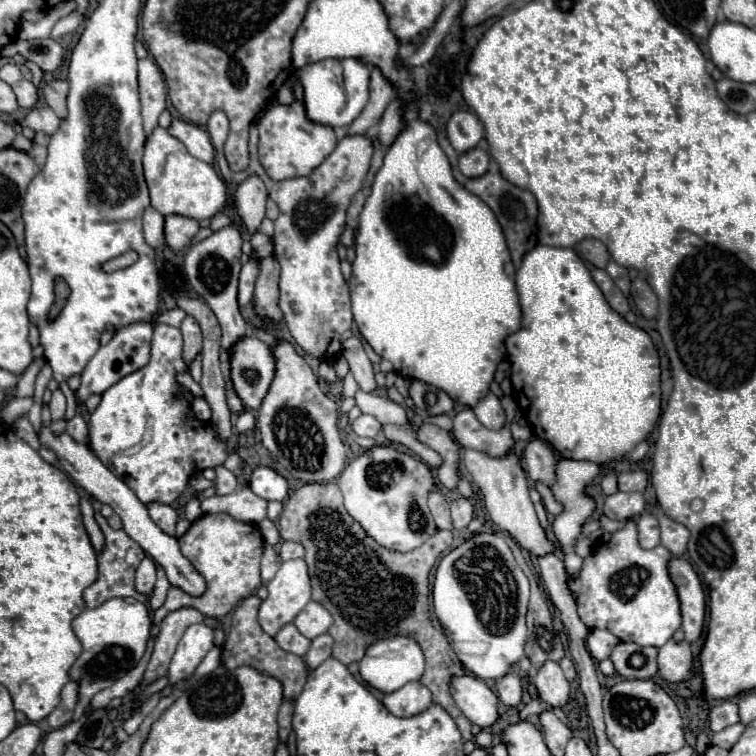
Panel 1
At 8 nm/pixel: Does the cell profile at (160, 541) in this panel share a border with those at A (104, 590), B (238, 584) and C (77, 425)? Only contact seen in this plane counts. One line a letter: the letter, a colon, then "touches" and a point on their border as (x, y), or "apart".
A: touches (134, 540)
B: touches (194, 570)
C: touches (74, 439)

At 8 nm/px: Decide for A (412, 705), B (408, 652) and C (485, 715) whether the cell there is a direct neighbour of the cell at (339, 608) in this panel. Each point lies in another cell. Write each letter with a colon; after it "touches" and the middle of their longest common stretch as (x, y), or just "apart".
A: touches (428, 690)
B: touches (401, 635)
C: touches (454, 699)

